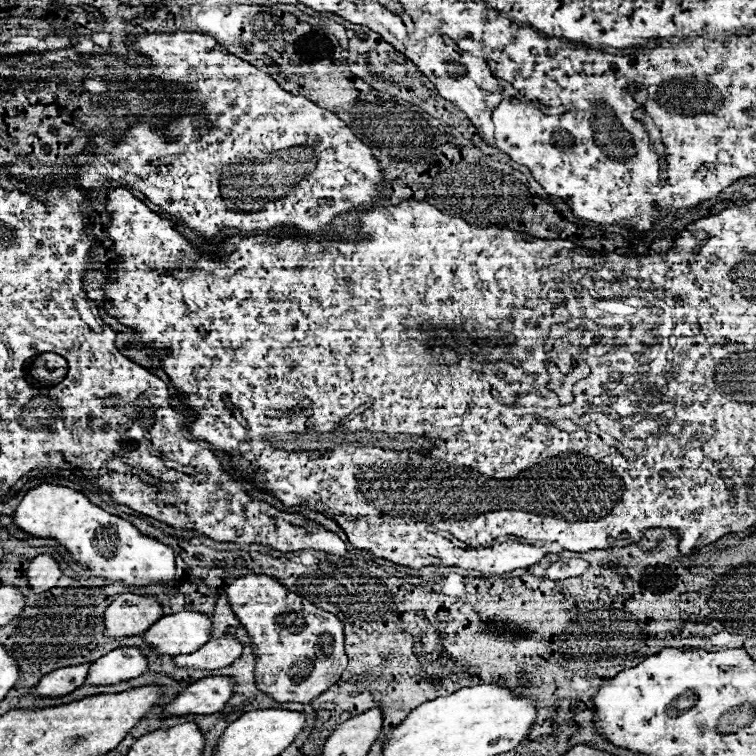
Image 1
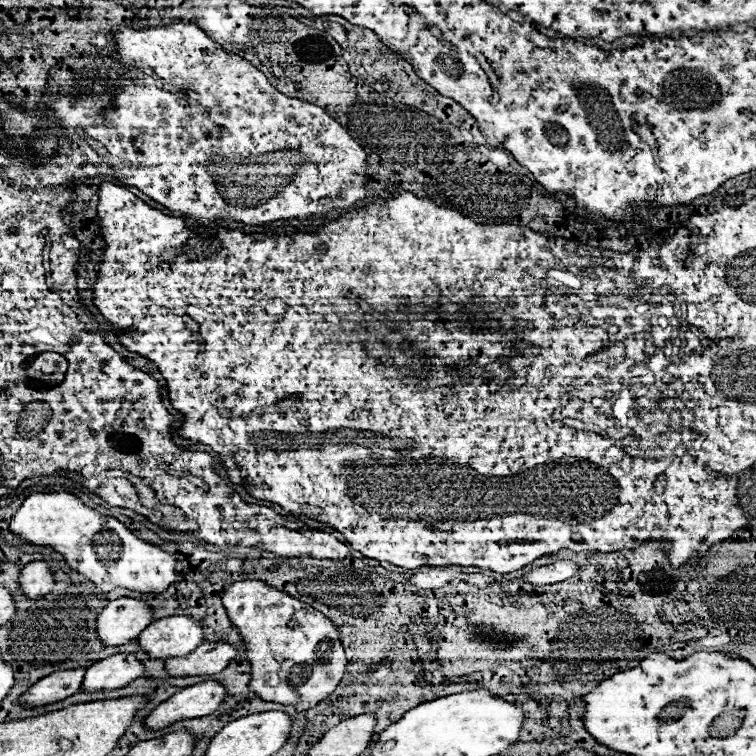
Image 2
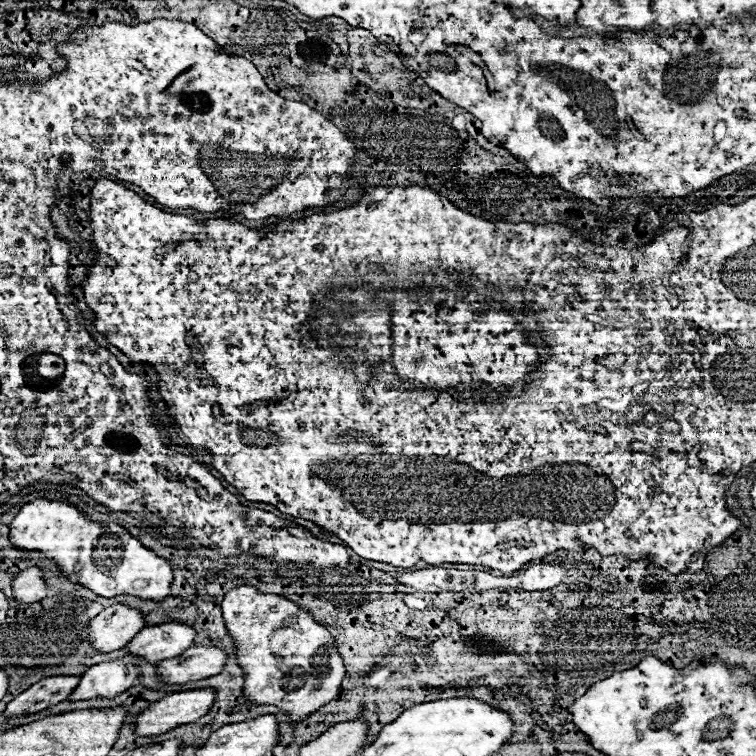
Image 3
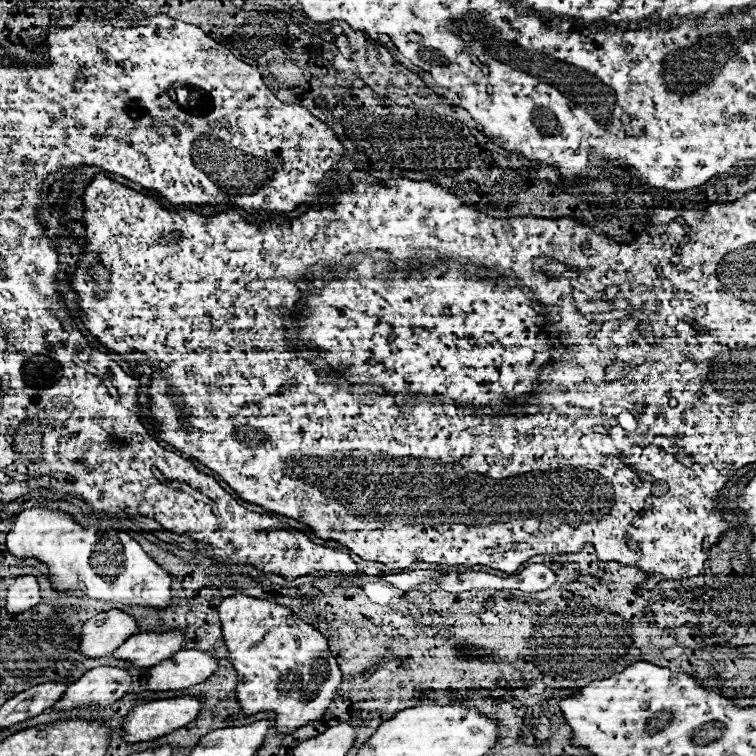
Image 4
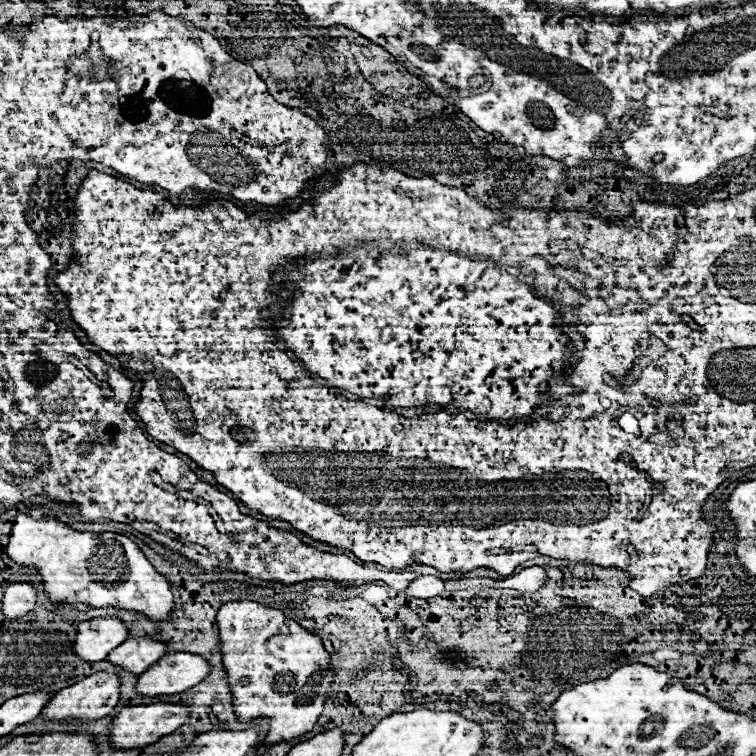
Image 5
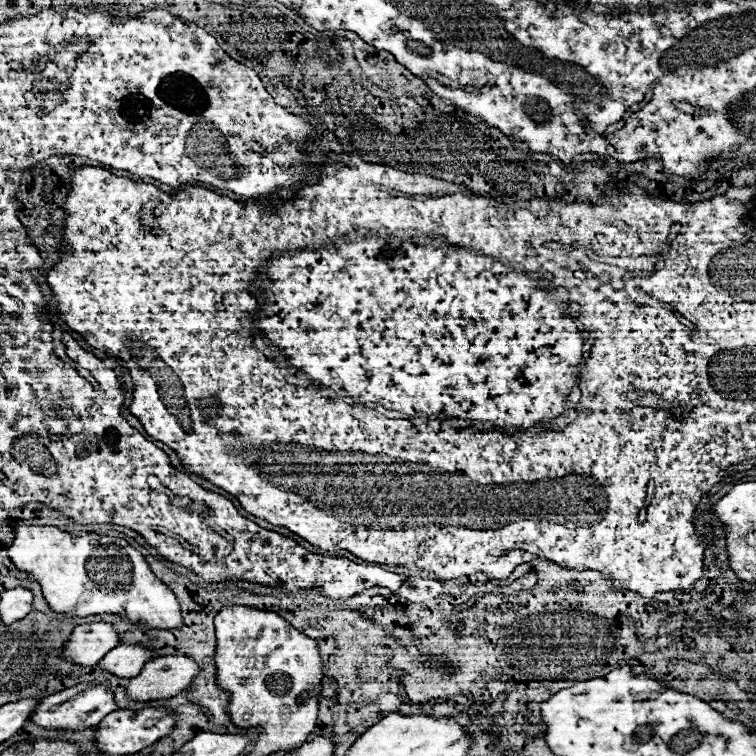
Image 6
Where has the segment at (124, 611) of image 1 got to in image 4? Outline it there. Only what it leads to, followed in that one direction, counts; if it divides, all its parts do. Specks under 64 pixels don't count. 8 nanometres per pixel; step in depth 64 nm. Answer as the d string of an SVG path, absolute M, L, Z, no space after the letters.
M122 610L100 612L82 626L82 652L88 658L102 658L112 654L128 636L138 632L138 624Z

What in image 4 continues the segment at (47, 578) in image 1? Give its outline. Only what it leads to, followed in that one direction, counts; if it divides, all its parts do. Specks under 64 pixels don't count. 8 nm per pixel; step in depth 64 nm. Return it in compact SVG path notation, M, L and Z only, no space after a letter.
M16 576L8 588L6 596L6 610L12 614L30 610L32 606L40 604L40 586L36 576Z

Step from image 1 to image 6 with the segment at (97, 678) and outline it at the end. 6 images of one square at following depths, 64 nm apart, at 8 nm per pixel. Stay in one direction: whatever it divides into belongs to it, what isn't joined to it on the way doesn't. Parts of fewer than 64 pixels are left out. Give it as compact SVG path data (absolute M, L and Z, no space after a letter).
M82 682L72 688L60 690L52 696L46 696L36 712L32 714L32 722L36 722L42 728L52 728L52 730L84 730L90 726L98 726L104 716L114 712L118 706L114 702L114 694L108 686L108 682Z

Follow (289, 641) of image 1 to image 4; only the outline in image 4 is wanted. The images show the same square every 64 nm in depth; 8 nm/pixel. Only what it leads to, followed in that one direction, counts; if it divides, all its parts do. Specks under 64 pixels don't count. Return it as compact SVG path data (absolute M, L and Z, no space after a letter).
M242 592L224 598L218 612L222 620L224 642L230 650L230 660L238 670L238 680L242 682L238 684L238 700L244 712L254 714L262 710L274 710L278 714L276 728L282 734L294 732L296 728L306 726L312 720L318 720L322 712L330 706L332 696L336 694L336 688L342 682L340 666L328 648L326 636L314 626L306 624L302 618L298 618L288 606L280 606L274 600L266 598L246 596Z

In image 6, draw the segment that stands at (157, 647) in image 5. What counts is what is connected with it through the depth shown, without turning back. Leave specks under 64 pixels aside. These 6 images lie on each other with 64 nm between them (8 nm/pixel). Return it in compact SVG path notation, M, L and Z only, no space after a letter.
M116 646L112 648L100 662L98 666L114 676L120 678L132 678L140 674L144 664L154 658L154 652L146 646Z

